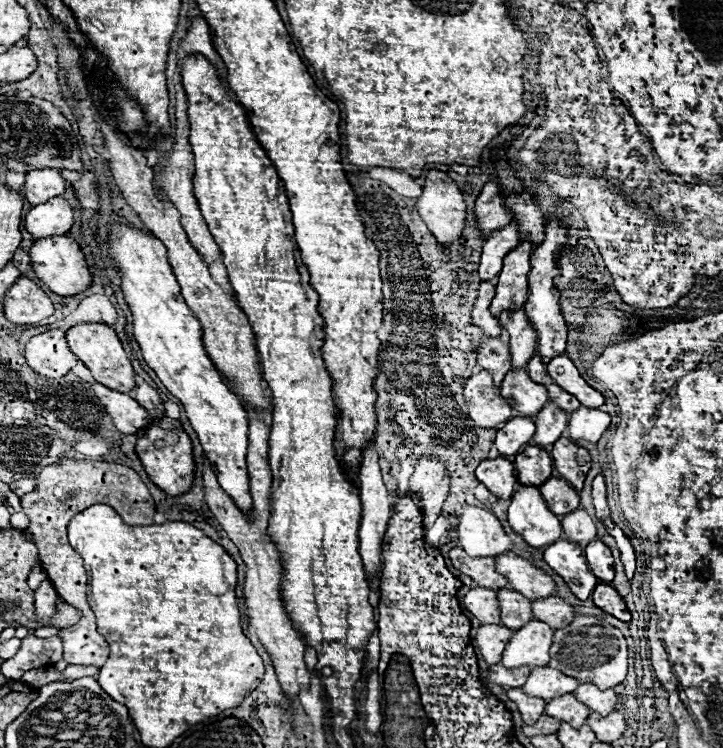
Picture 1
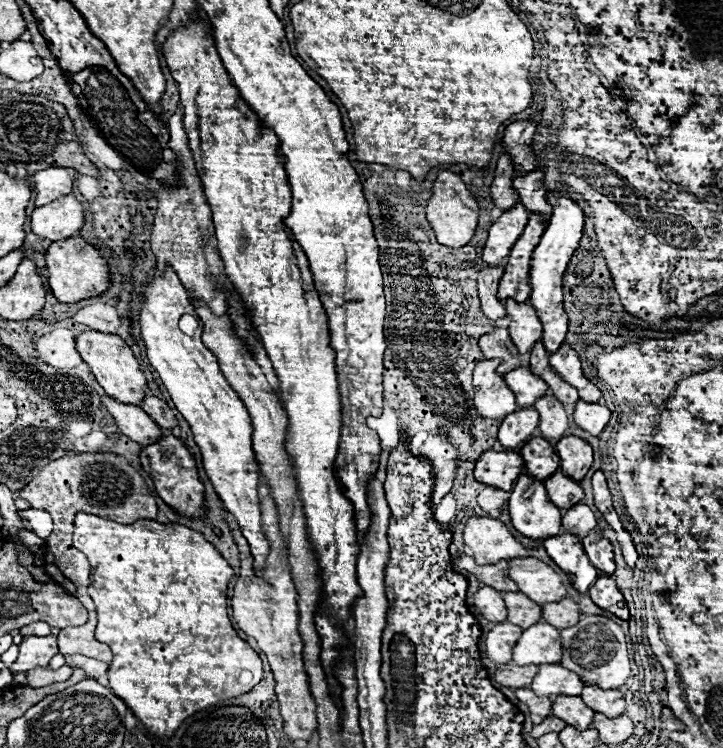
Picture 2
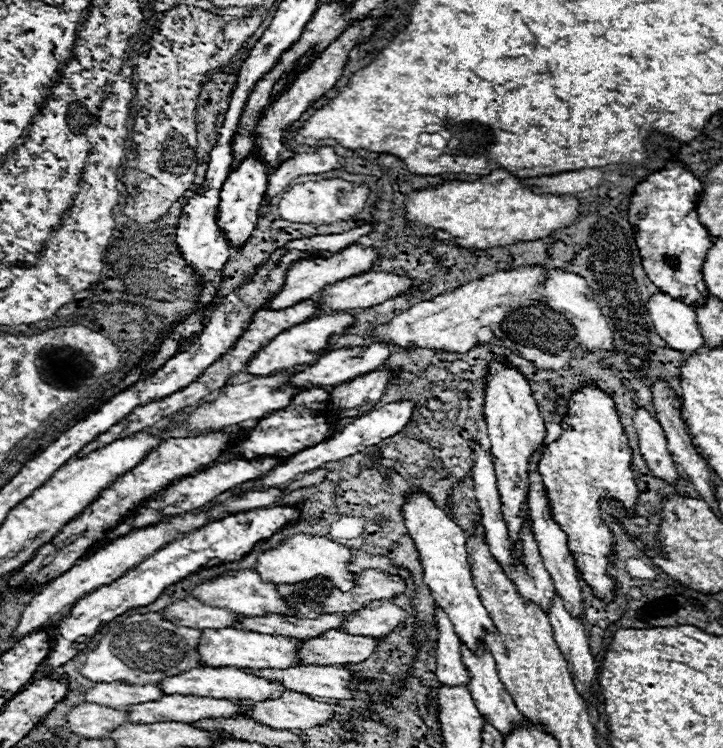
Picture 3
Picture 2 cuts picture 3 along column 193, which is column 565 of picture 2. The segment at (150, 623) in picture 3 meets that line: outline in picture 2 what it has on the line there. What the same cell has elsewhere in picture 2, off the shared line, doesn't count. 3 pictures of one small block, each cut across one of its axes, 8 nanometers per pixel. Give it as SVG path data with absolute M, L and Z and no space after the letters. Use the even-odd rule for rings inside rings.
M584 614L580 622L572 628L560 630L562 634L562 660L560 664L570 672L576 672L582 682L596 684L604 690L620 688L630 676L630 660L628 648L622 628L604 616Z

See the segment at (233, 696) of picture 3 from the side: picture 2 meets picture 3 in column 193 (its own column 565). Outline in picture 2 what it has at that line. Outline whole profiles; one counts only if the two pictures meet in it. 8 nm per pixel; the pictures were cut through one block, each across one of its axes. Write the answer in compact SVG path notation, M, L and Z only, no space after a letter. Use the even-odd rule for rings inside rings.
M538 666L538 674L530 686L530 690L538 696L580 696L584 682L578 674L558 666Z

